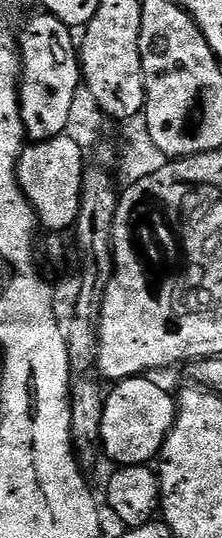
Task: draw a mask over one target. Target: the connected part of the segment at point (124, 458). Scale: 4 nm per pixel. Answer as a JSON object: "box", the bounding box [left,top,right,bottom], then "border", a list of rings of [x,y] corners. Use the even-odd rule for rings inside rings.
{"box":[100,375,178,466],"border":[[[146,375],[125,377],[107,392],[103,421],[100,423],[101,452],[110,456],[115,466],[145,465],[161,454],[162,445],[172,431],[178,415],[175,394],[169,393]]]}

